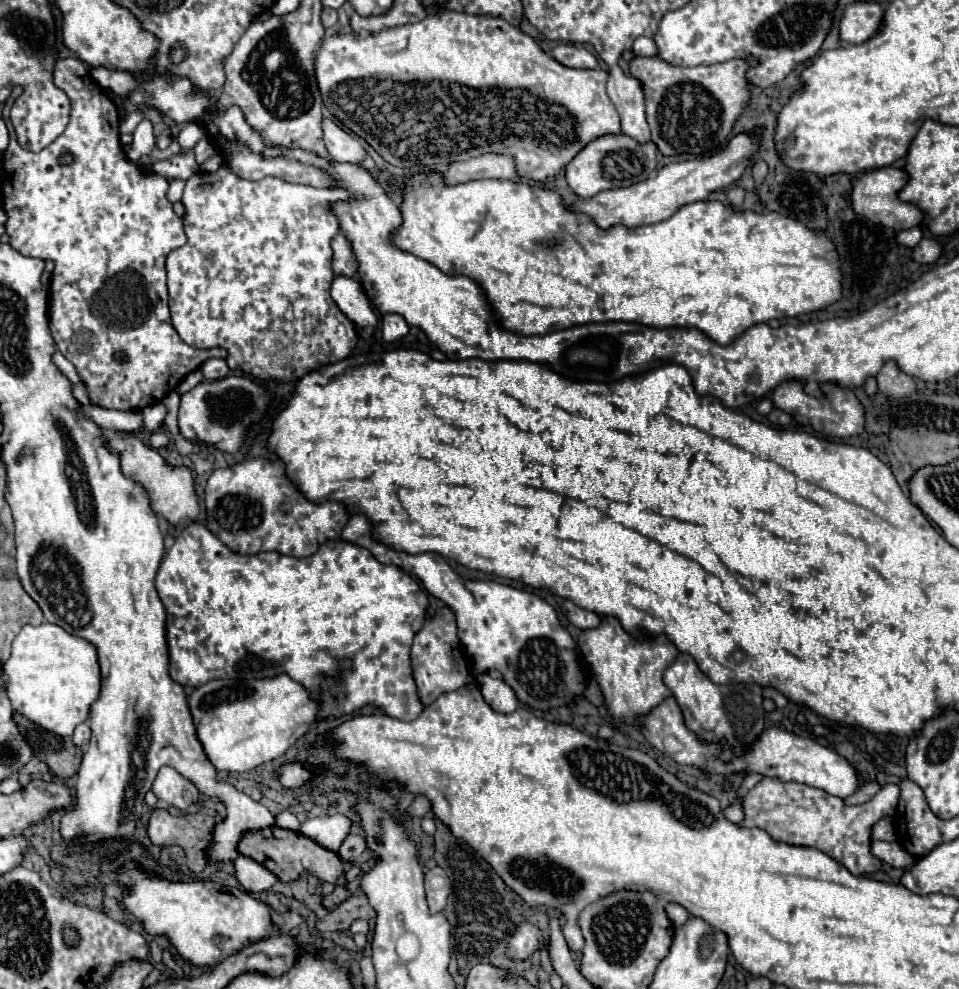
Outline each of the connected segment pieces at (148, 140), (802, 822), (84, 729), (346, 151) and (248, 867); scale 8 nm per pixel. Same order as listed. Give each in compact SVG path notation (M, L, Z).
M143 119L137 129L133 131L133 141L131 145L125 145L125 153L133 163L139 163L143 155L149 155L155 147L155 137L153 137L153 127L149 119Z
M765 777L743 797L745 821L741 825L761 827L783 843L815 847L837 859L837 863L845 865L853 875L873 875L883 863L871 853L871 829L881 817L895 813L897 799L899 787L885 785L871 801L863 805L845 805L841 797L833 797L823 789Z
M81 723L75 733L73 733L73 743L77 743L79 747L85 747L91 739L91 733L89 733L89 725L87 723Z
M323 117L321 129L323 129L325 147L331 155L331 159L363 163L363 157L365 157L363 145L355 137L351 137L347 131L343 131L331 117Z
M239 855L233 863L235 863L235 871L241 887L249 893L267 891L277 883L277 877L271 871L265 871L265 867L261 867L259 863L253 863L253 859L245 855Z

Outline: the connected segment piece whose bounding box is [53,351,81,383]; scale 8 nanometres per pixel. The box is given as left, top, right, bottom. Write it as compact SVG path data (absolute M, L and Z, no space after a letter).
M55 351L53 353L53 363L57 365L57 369L71 381L71 383L81 383L81 379L79 379L79 375L77 375L77 371L75 371L75 367L59 353L59 351Z

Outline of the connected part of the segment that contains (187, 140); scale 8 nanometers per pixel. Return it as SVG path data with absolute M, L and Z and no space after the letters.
M187 123L187 125L181 129L179 137L177 137L177 141L179 141L179 145L181 145L181 151L193 149L195 143L197 143L203 135L205 135L205 129L203 129L203 127L199 127L197 123Z

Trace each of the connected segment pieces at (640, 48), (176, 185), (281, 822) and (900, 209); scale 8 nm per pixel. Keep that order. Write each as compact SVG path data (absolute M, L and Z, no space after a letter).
M637 37L633 43L633 55L635 57L657 57L657 45L651 37Z
M175 179L175 181L169 183L167 197L169 197L171 203L175 203L175 201L179 201L183 197L183 187L185 187L185 181L181 181L181 179Z
M283 811L283 813L277 815L277 825L279 827L285 827L285 829L291 829L291 831L297 831L301 827L301 821L293 813Z
M881 167L881 169L865 171L851 179L851 209L857 215L869 219L871 223L877 223L895 231L915 227L923 221L923 213L915 205L901 203L897 199L897 193L905 187L905 183L907 183L907 173L897 167Z

